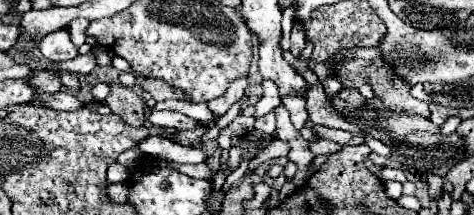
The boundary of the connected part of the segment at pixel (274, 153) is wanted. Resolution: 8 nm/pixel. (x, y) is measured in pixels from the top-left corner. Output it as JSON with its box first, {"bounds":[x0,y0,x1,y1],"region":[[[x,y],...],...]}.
{"bounds":[248,138,288,170],"region":[[[274,138],[256,158],[252,158],[252,162],[250,162],[250,168],[248,170],[256,170],[262,162],[266,162],[266,160],[272,160],[272,158],[280,158],[280,156],[286,156],[288,154],[288,144],[286,142],[282,142],[280,138]]]}

